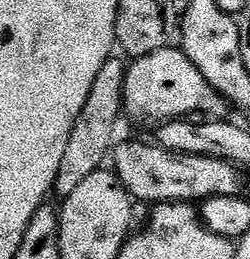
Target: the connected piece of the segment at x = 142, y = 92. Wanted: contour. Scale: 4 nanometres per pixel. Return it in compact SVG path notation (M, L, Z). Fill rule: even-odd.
M181 47L161 48L147 56L139 56L126 69L124 82L124 112L138 124L161 126L178 122L193 111L203 111L208 118L227 115L228 103L219 92L192 66Z

